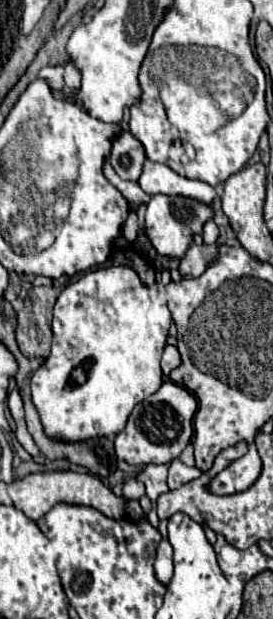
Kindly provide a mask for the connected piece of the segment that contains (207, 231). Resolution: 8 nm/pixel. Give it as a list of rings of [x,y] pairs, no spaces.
[[[213,220],[208,221],[206,225],[204,225],[204,229],[202,231],[202,238],[204,244],[212,244],[216,243],[219,236],[219,228],[215,224]]]

